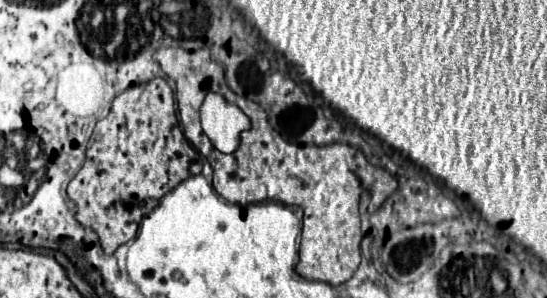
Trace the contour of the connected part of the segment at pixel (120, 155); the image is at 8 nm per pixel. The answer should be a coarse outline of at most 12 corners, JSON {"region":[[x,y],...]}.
{"region":[[166,79],[126,89],[70,181],[112,255],[198,175]]}

